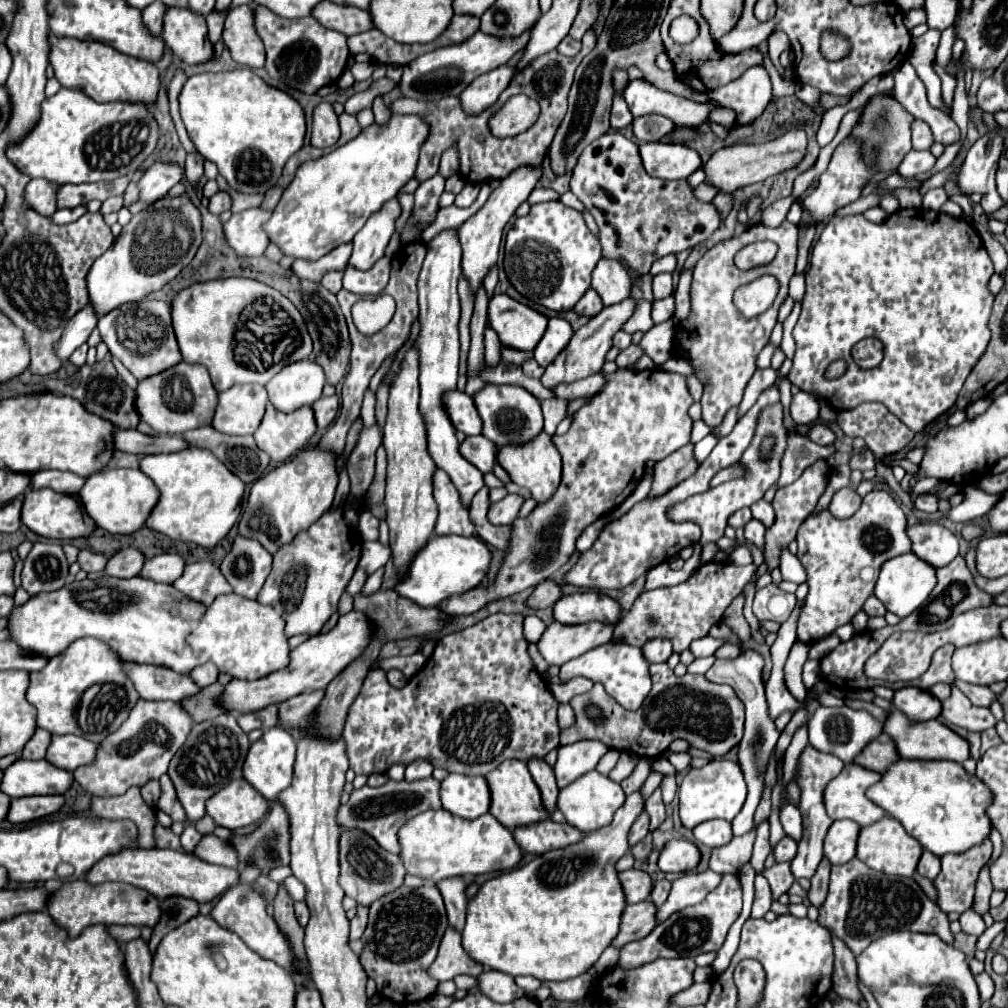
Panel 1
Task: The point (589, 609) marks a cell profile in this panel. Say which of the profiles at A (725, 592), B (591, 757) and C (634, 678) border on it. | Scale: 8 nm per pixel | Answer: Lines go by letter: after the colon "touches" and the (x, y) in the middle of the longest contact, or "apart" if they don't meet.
A: touches (620, 620)
B: apart
C: apart

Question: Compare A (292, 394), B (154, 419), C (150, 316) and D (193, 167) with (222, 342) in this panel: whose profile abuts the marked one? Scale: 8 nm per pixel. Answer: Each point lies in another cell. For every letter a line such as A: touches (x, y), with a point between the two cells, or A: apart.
A: touches (284, 367)
B: touches (206, 370)
C: touches (174, 333)
D: apart

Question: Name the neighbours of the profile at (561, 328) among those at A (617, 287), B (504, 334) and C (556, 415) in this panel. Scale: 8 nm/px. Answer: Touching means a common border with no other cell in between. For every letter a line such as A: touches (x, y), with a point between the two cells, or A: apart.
A: apart
B: touches (542, 335)
C: apart

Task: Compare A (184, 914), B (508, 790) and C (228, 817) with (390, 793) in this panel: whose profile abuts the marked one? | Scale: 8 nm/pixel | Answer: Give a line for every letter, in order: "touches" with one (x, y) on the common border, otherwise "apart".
A: apart
B: apart
C: apart

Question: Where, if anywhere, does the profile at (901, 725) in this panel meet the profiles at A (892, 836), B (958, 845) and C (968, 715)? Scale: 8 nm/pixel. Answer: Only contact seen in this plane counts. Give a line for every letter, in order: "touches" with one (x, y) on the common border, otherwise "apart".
A: apart
B: touches (932, 759)
C: touches (944, 722)

